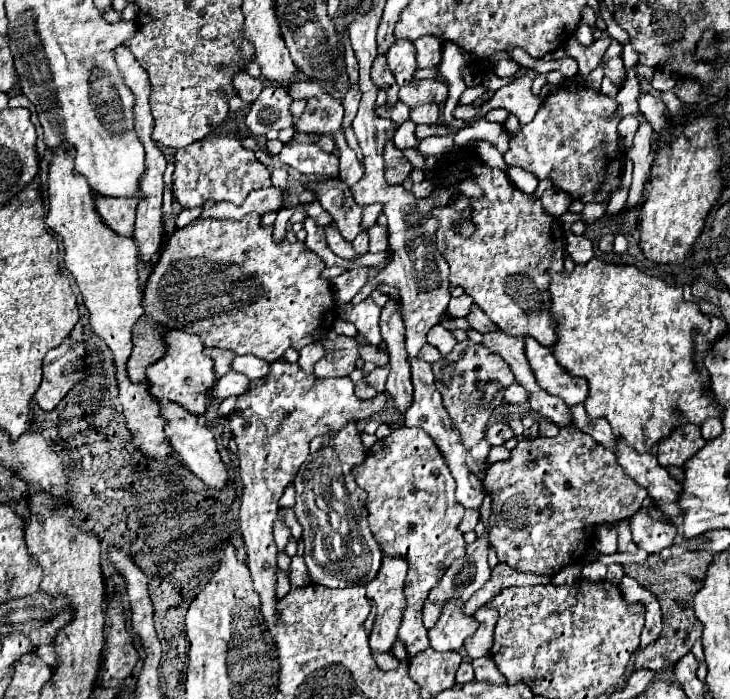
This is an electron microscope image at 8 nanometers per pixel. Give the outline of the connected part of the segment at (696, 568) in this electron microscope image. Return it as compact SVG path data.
M671 552L669 556L665 554L653 554L649 556L643 564L629 564L623 566L625 576L635 578L643 588L647 588L649 592L653 592L661 604L661 612L663 612L663 630L661 636L649 644L645 650L637 652L637 668L649 668L649 670L663 670L663 668L671 668L673 664L677 664L679 658L683 658L685 654L691 652L693 644L701 638L703 634L703 624L697 620L695 612L693 612L693 598L697 594L697 590L703 584L707 566L713 562L713 554L711 552L685 552L685 554L675 554Z

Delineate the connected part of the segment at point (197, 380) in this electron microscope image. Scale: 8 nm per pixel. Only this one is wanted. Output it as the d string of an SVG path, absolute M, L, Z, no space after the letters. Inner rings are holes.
M165 332L165 342L169 344L169 352L153 366L149 366L147 380L151 384L151 394L155 400L181 404L195 416L201 416L209 408L209 390L215 384L213 360L203 354L203 342L195 334L187 332Z

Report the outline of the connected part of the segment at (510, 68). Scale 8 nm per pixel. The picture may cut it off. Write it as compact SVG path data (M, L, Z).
M502 59L495 63L494 72L498 77L511 78L520 69L519 64L511 59Z

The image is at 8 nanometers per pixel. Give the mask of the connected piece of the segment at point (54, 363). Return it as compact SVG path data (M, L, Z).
M67 338L55 350L49 350L43 360L43 382L35 392L35 402L51 412L59 406L59 402L67 396L67 392L75 386L83 366L85 366L87 348L83 342L75 342Z

